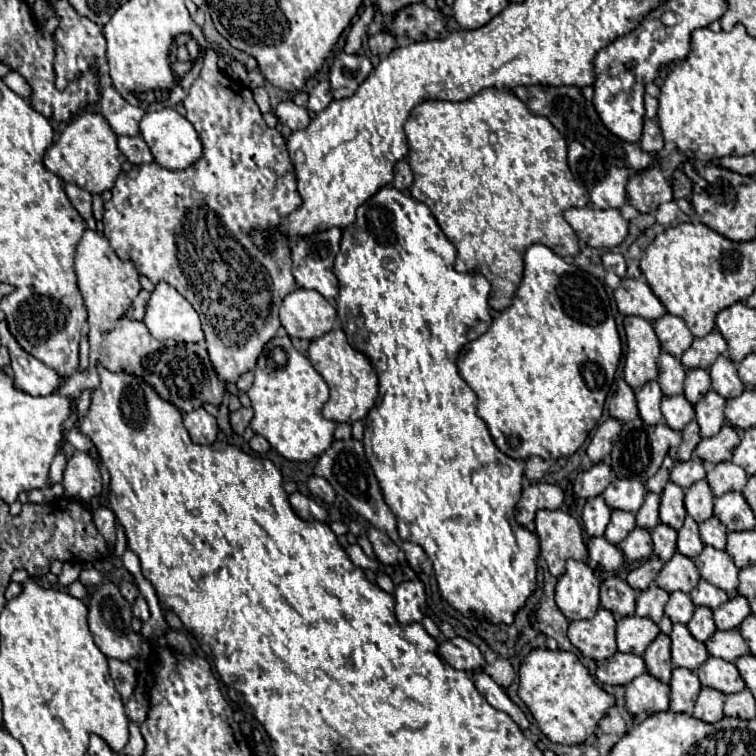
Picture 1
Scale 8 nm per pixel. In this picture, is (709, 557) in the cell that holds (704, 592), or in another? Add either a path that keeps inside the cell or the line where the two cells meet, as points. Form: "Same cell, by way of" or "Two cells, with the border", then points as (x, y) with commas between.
Two cells, with the border (701, 577), (708, 580), (710, 584), (713, 584), (714, 586), (721, 588), (722, 590), (724, 590), (724, 592), (727, 592), (729, 594), (729, 597)

